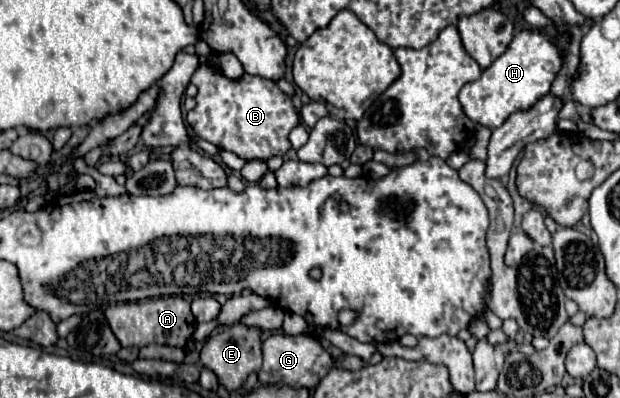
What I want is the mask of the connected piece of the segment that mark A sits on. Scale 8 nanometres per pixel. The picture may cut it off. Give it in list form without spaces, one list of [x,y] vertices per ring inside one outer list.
[[[162,296],[148,300],[144,304],[142,302],[112,304],[106,308],[106,320],[122,346],[136,346],[136,348],[148,344],[166,344],[184,348],[196,326],[196,318],[190,312],[190,304],[176,296]]]

